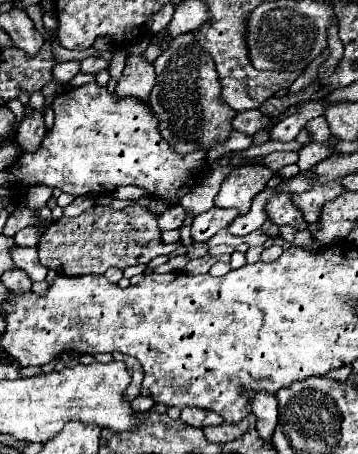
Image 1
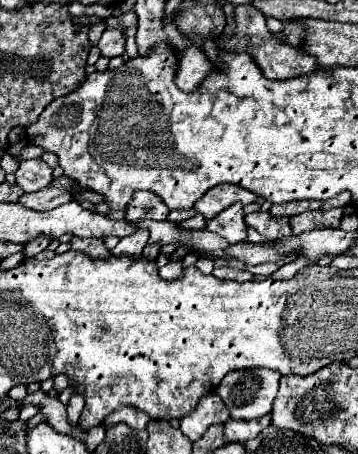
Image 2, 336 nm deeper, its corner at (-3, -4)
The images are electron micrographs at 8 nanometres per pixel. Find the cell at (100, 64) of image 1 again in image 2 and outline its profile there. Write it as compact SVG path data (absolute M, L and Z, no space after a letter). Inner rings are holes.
M106 28L100 42L98 42L100 56L114 58L124 54L124 32L118 28Z

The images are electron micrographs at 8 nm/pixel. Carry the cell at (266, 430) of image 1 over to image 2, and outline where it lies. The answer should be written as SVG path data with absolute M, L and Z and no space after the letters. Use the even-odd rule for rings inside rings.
M266 368L236 370L220 382L216 392L224 400L232 418L250 420L272 412L278 380L280 374Z

